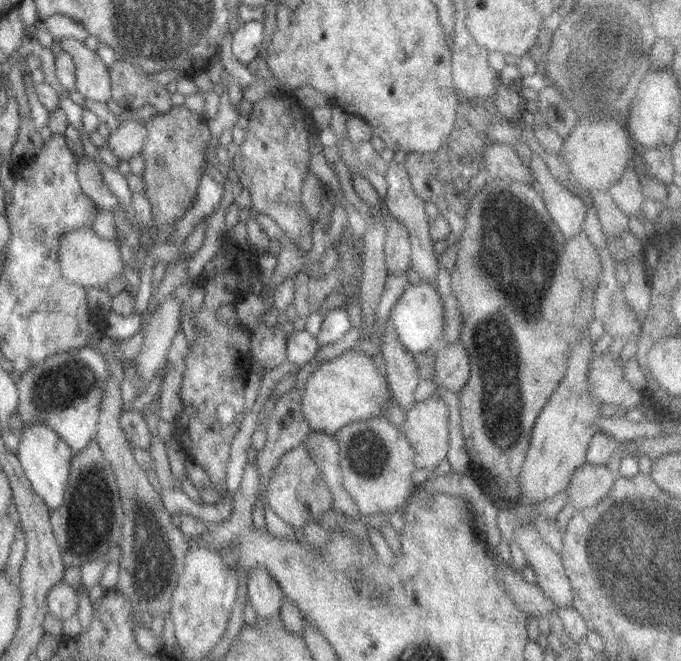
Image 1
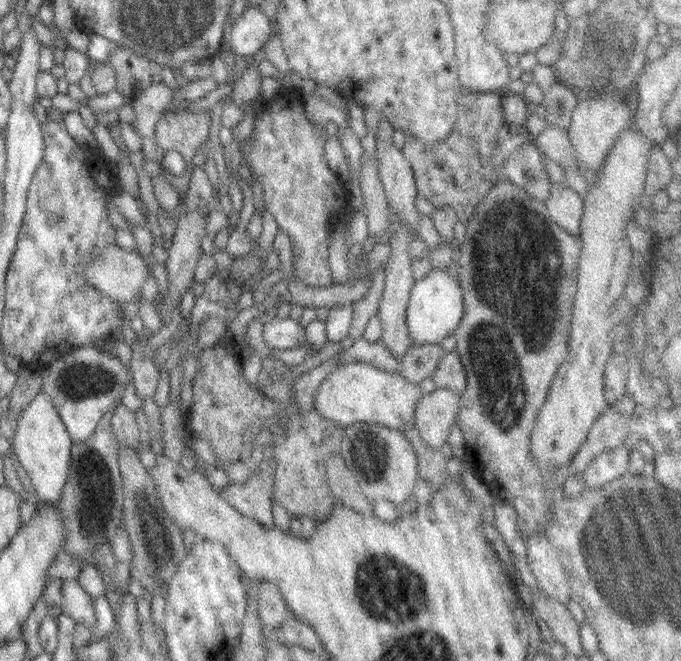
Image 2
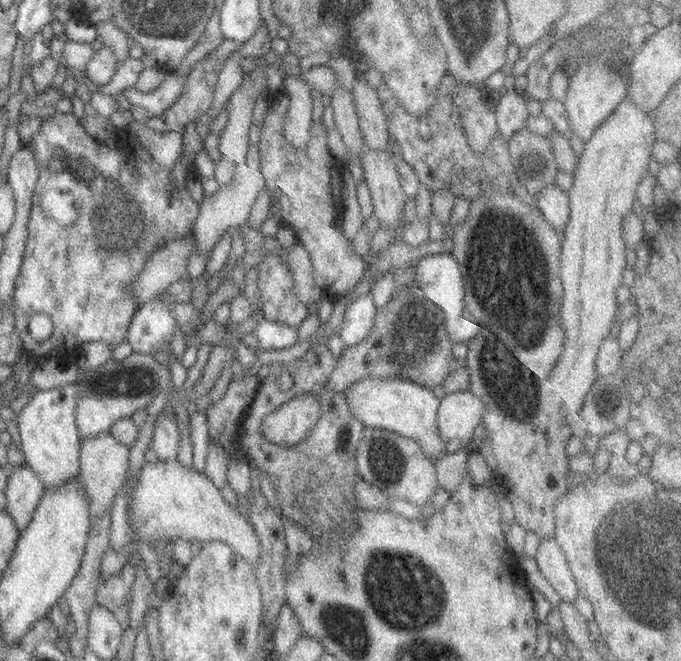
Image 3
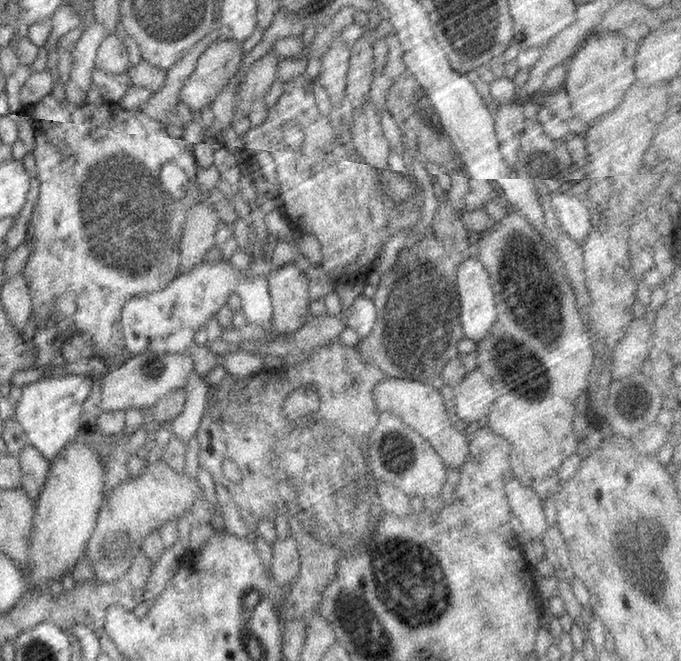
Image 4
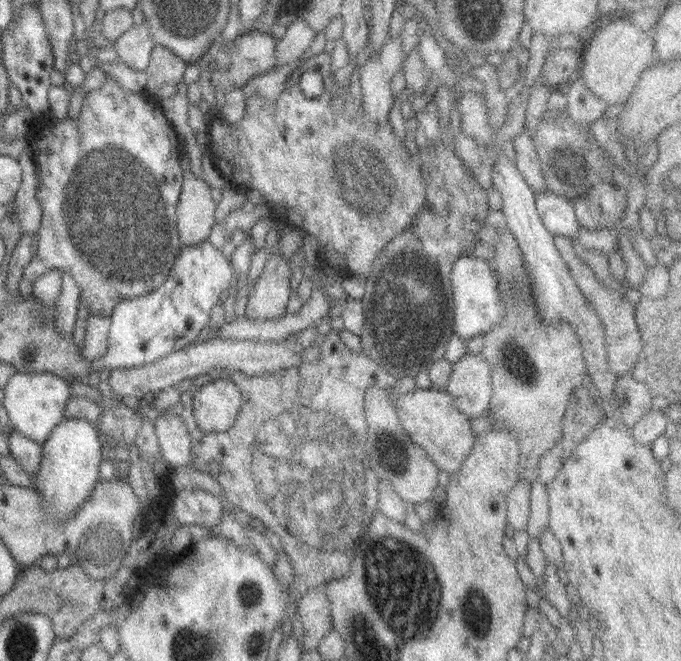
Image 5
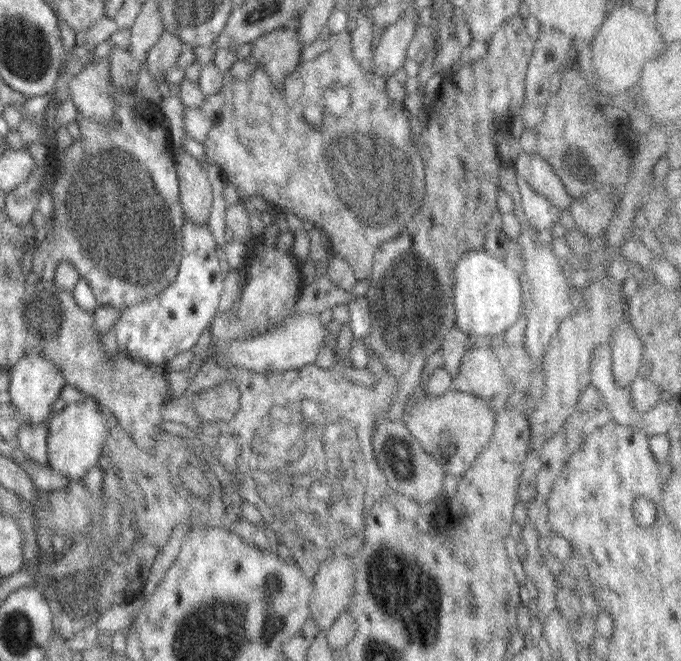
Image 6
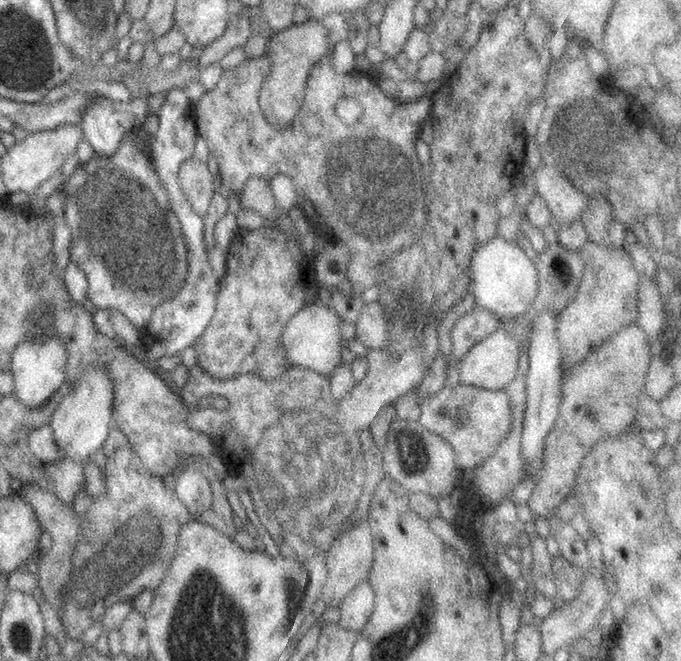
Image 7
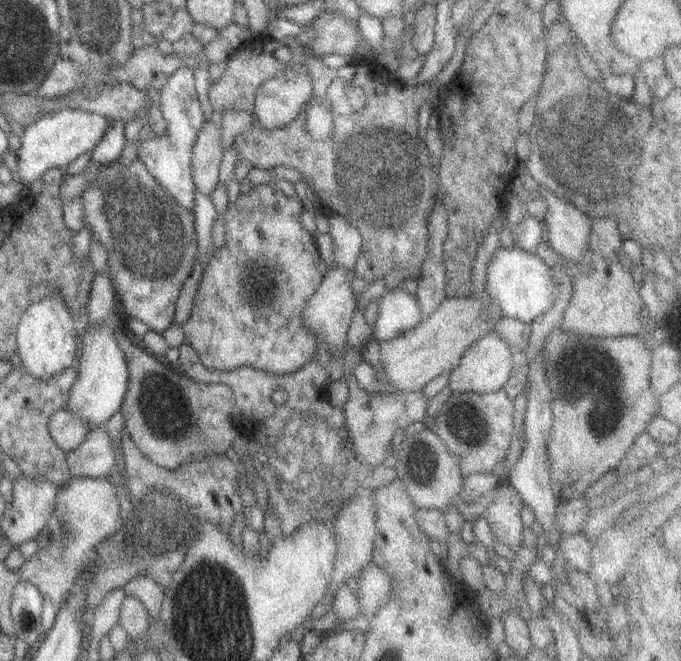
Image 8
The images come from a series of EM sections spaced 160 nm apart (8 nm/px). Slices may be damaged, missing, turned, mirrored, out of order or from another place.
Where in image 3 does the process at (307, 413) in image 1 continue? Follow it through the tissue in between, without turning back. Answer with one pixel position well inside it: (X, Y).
(401, 407)

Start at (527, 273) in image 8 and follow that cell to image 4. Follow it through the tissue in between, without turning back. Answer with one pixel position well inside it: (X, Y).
(476, 304)

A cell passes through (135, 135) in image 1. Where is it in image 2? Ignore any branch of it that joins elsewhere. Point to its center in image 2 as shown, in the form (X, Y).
(152, 102)

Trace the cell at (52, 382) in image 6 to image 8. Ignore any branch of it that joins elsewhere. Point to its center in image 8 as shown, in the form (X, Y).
(45, 337)

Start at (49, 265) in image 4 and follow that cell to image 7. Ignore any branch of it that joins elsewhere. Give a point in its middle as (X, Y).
(122, 236)

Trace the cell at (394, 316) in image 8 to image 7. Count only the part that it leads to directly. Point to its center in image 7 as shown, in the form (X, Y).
(370, 326)

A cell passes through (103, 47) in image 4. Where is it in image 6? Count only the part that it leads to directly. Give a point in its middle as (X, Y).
(147, 28)

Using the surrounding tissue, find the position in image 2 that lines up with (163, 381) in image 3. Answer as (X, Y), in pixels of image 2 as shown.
(154, 374)

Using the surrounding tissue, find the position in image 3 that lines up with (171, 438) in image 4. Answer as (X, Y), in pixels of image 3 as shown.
(168, 444)

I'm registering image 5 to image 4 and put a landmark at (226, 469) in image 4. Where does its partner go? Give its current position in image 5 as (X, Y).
(214, 468)

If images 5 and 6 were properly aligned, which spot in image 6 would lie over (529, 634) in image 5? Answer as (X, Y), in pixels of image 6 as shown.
(529, 634)

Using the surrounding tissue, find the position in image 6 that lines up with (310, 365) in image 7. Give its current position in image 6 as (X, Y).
(314, 357)

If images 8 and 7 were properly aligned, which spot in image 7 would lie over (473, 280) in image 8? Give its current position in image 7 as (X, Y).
(477, 272)

